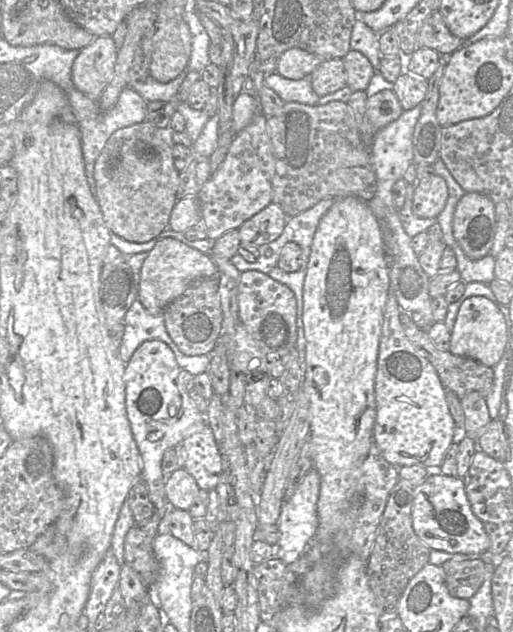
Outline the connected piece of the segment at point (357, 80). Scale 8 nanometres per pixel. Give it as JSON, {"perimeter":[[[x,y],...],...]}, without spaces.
{"perimeter":[[[350,49],[343,61],[346,83],[353,92],[374,88],[375,83],[385,81],[381,75],[377,74],[369,59],[359,51]]]}

